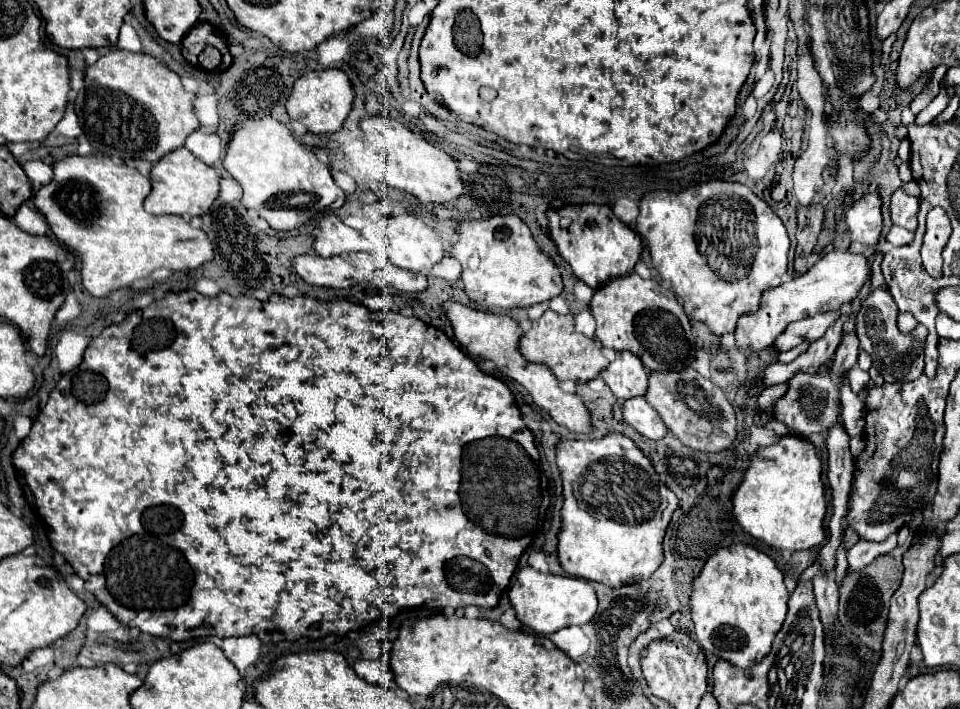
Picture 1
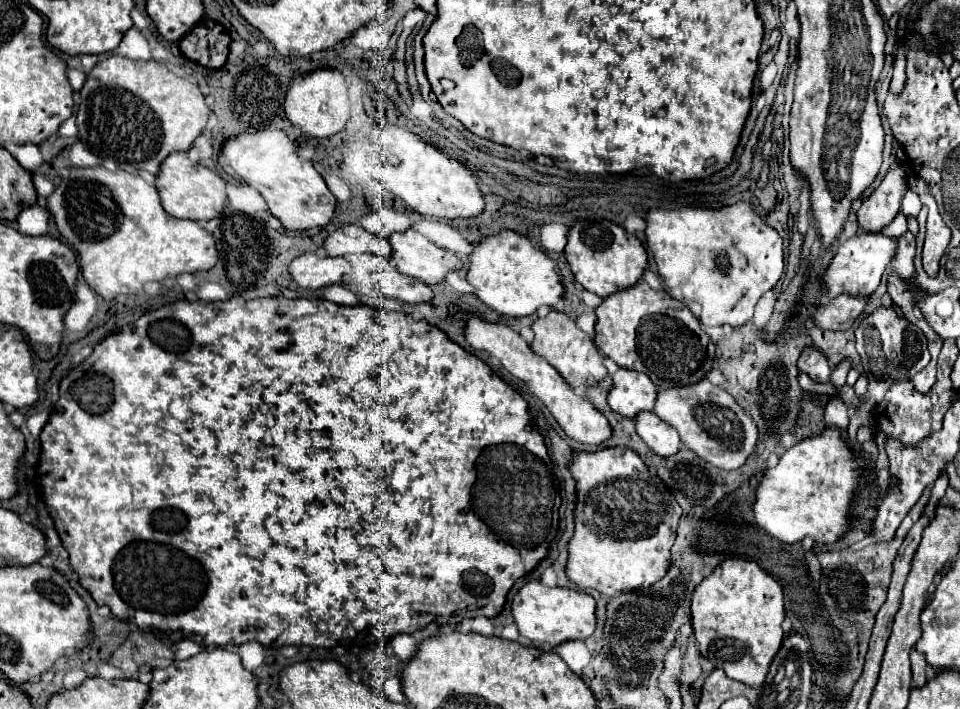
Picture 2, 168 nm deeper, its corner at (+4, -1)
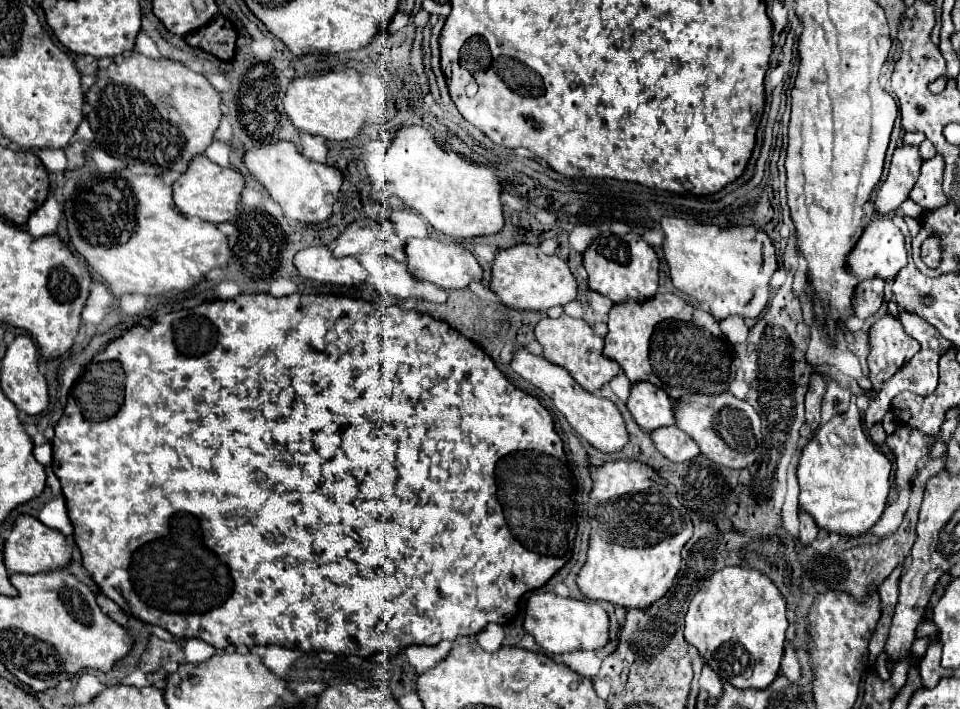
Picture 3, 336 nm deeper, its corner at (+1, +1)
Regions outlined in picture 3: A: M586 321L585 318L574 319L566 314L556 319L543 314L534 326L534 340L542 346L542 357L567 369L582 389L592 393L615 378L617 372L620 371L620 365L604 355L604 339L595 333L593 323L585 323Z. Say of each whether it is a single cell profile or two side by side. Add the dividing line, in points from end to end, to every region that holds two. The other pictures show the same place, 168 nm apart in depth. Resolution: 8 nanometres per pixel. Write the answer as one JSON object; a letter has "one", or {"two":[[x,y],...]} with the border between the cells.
{"A":"one"}

